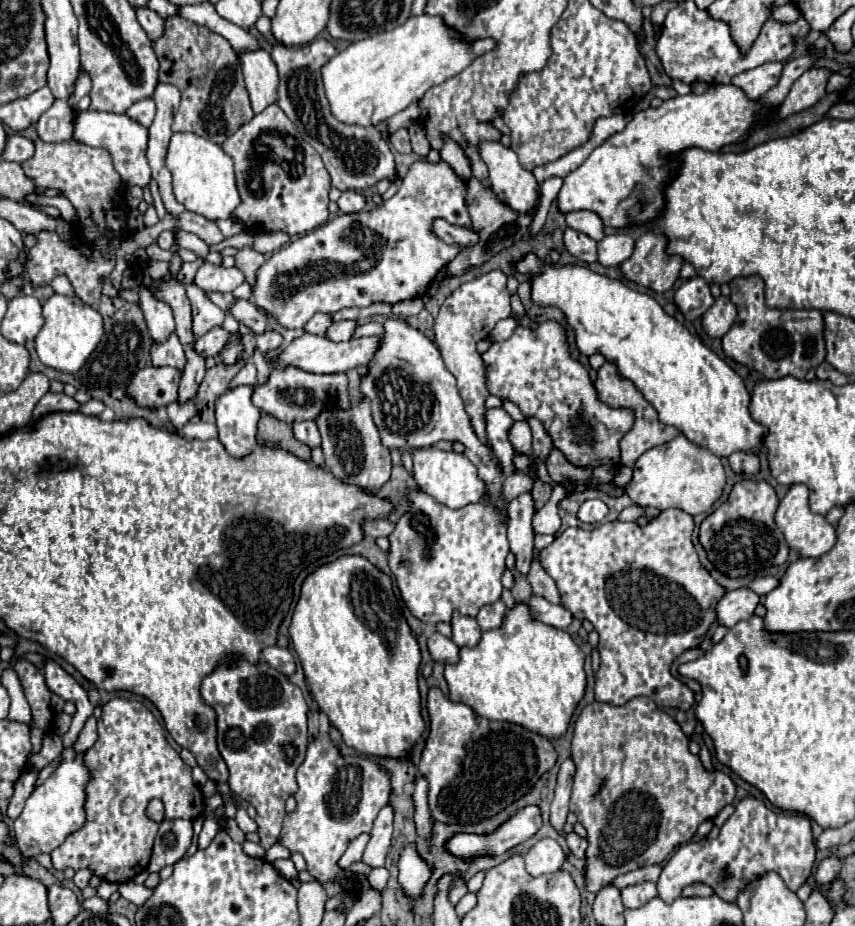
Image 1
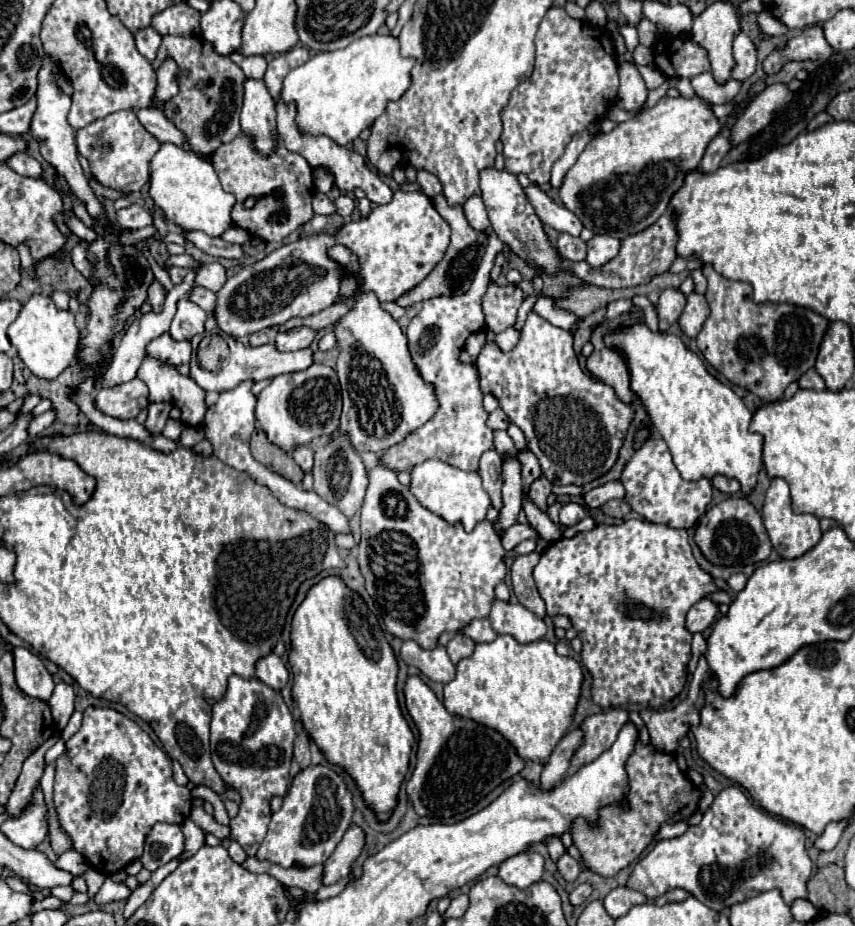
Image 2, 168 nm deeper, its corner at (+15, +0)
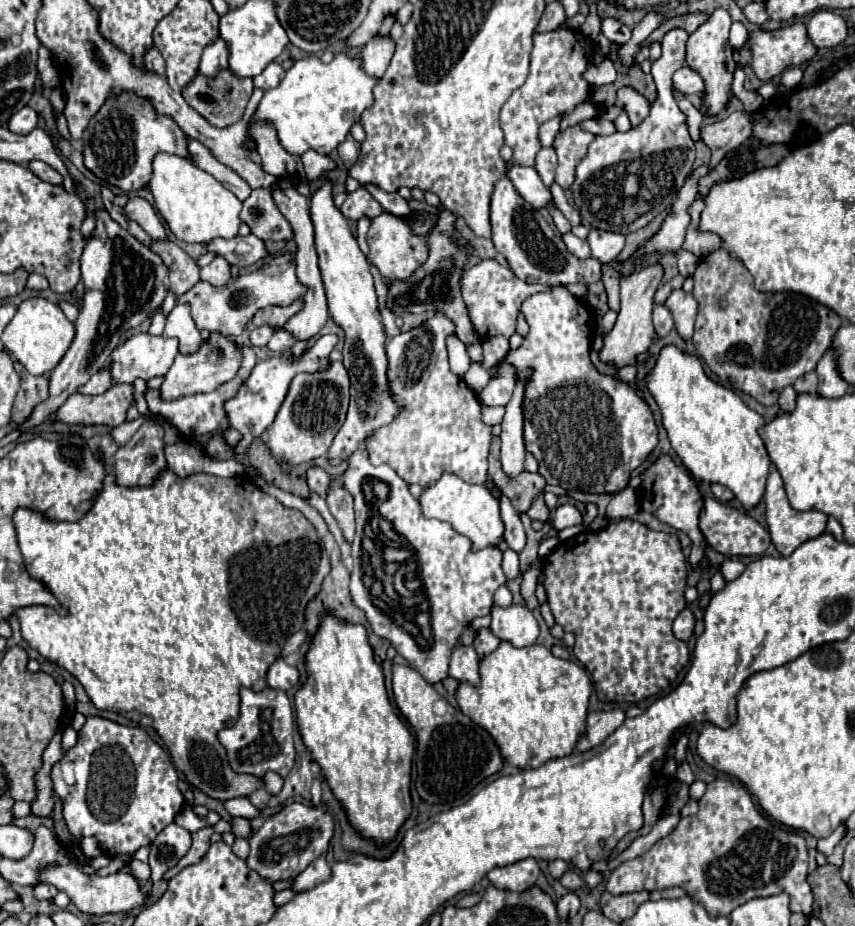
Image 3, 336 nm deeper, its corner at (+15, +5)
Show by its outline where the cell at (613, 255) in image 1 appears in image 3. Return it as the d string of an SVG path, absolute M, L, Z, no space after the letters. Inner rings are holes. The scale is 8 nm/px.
M591 228L589 236L587 236L587 242L591 246L591 258L595 258L599 262L611 262L623 250L625 236Z

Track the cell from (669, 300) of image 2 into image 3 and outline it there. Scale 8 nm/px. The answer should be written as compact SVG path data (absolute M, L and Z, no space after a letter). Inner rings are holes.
M663 304L653 308L653 326L655 326L655 332L657 332L659 338L665 338L673 330L671 312Z

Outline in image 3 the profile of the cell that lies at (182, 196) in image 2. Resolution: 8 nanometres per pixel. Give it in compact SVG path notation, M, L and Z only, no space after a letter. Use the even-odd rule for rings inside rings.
M157 154L153 160L153 178L149 190L155 198L155 208L165 218L177 240L191 244L207 244L213 238L235 238L241 226L241 202L221 182L193 162L175 154Z

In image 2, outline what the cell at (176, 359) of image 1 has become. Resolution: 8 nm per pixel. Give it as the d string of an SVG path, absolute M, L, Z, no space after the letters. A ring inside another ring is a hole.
M149 359L139 367L137 377L149 387L149 401L171 401L175 407L183 409L181 421L187 425L201 425L205 417L205 391L189 379L189 375L181 375L177 367L169 367L169 363L161 363L159 359Z

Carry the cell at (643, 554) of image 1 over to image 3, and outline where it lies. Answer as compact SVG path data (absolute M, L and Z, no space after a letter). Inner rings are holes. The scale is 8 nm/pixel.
M613 520L599 532L583 532L573 542L561 542L543 558L545 590L553 618L563 630L575 634L573 654L585 666L603 702L641 702L667 688L689 662L687 644L677 640L671 624L685 608L683 588L687 560L675 534L653 532L633 520Z

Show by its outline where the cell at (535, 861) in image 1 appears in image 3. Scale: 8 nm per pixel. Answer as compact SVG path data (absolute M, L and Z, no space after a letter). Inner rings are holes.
M533 858L527 860L519 860L511 866L503 866L503 868L493 868L487 878L489 882L499 888L499 890L509 890L509 892L523 892L529 886L535 884L539 876L539 866Z

